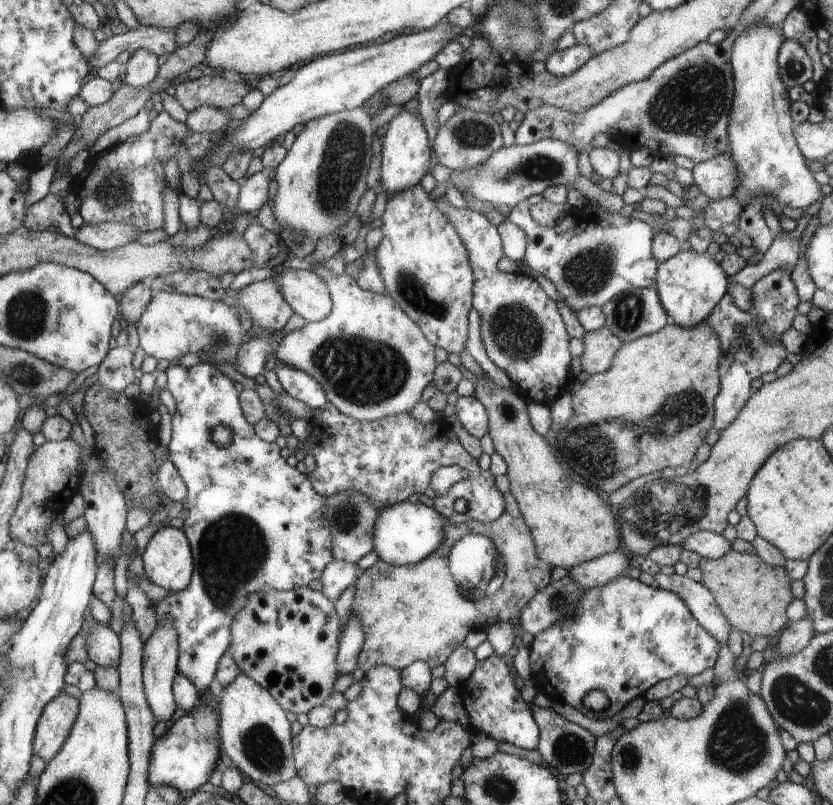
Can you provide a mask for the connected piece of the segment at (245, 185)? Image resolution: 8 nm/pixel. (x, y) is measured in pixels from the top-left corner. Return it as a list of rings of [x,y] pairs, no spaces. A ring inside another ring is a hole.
[[[268,170],[256,172],[241,182],[237,207],[242,213],[260,210],[264,204],[271,204],[268,194]]]

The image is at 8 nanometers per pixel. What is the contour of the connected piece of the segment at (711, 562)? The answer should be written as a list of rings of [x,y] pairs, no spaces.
[[[734,549],[719,559],[702,558],[697,567],[702,571],[700,582],[714,595],[718,608],[736,630],[772,638],[788,622],[786,608],[792,602],[792,592],[784,568],[774,568],[757,555]]]

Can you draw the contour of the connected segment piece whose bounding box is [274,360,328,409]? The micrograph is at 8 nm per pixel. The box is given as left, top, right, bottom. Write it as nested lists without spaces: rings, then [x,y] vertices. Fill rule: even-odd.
[[[278,360],[274,372],[284,392],[307,407],[317,409],[328,402],[322,385],[307,372]]]

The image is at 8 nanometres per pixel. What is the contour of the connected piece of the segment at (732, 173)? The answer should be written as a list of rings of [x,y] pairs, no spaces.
[[[729,152],[715,156],[706,162],[695,164],[692,169],[693,185],[697,185],[701,198],[706,200],[730,197],[739,185],[737,165]]]

